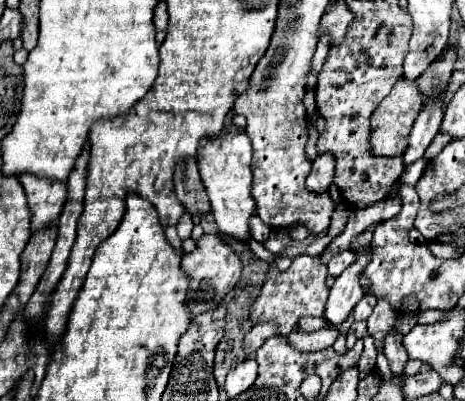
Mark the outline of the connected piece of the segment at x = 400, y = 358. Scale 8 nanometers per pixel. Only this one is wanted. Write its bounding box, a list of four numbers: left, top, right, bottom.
[383,330,409,376]

